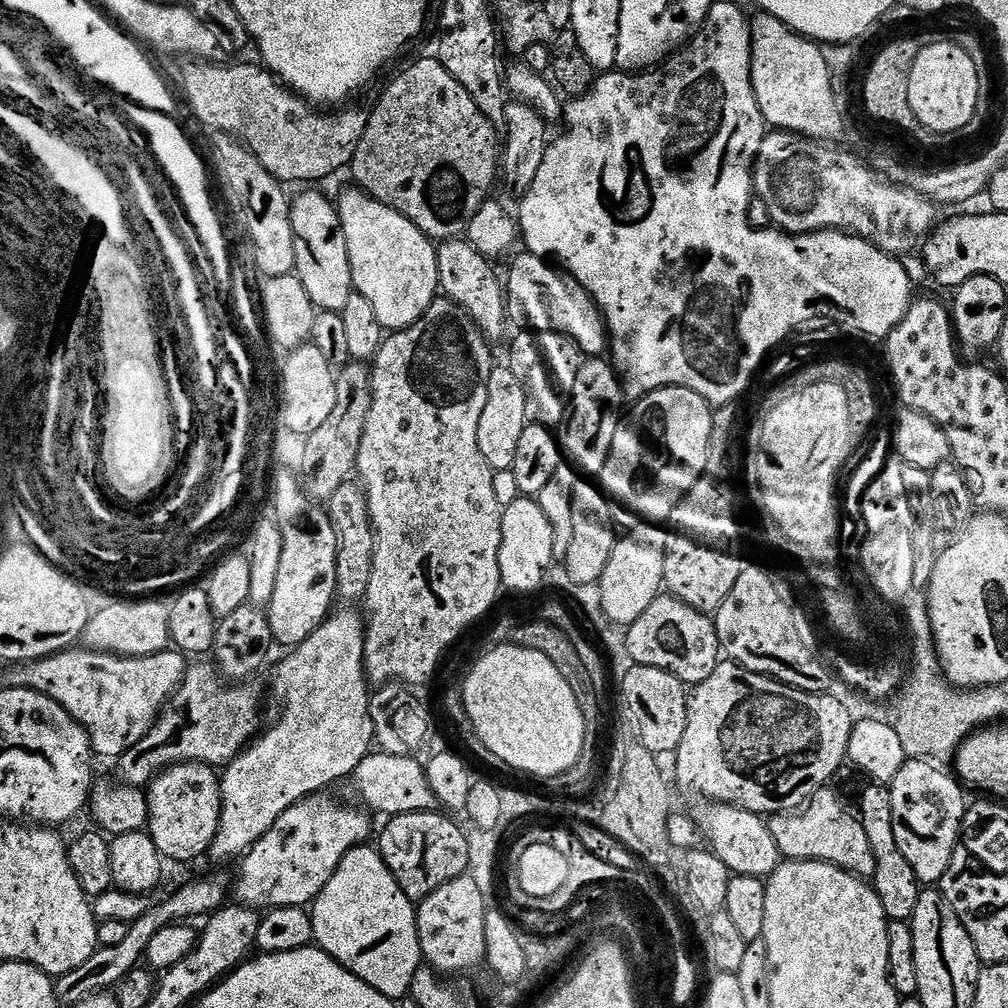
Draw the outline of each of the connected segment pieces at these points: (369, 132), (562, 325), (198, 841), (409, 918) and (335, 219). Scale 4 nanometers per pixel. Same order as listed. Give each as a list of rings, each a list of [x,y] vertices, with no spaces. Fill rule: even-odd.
[[[432,58],[432,60],[414,61],[405,72],[398,73],[389,82],[388,89],[380,96],[380,105],[376,109],[371,109],[368,125],[350,165],[350,173],[352,172],[353,178],[356,179],[353,180],[355,187],[359,188],[361,192],[366,192],[373,200],[401,212],[406,219],[414,222],[414,226],[418,226],[418,230],[422,230],[433,241],[443,242],[463,237],[467,233],[470,218],[474,218],[474,214],[478,214],[480,207],[493,195],[492,187],[498,184],[498,173],[501,168],[502,140],[496,128],[491,124],[490,119],[482,114],[482,110],[478,110],[478,105],[472,99],[469,91],[454,78],[453,74],[450,74],[449,70],[446,70],[446,66],[438,58]]]
[[[527,250],[521,251],[521,256],[511,257],[512,265],[508,268],[506,276],[506,303],[508,306],[508,319],[517,329],[538,332],[557,332],[560,336],[567,336],[585,357],[600,358],[609,351],[608,328],[604,325],[604,316],[598,310],[594,298],[586,294],[582,285],[559,267],[553,266],[549,261],[534,255]]]
[[[174,764],[152,777],[152,783],[146,789],[148,797],[147,833],[154,846],[158,846],[165,861],[196,860],[211,849],[214,834],[218,834],[220,821],[220,776],[207,764]]]
[[[357,846],[345,854],[330,882],[311,903],[312,934],[321,952],[337,960],[346,971],[383,996],[400,1002],[403,996],[405,999],[411,993],[412,979],[422,967],[416,909],[414,901],[406,895],[402,886],[398,886],[394,874],[390,874],[379,851],[372,846]]]
[[[304,192],[291,201],[294,230],[295,275],[299,276],[306,294],[322,312],[338,312],[346,306],[352,293],[350,254],[346,250],[346,234],[340,225],[340,209],[320,192]]]

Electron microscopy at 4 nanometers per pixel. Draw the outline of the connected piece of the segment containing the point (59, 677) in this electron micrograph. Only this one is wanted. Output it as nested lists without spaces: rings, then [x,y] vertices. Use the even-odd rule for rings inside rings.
[[[73,646],[65,651],[56,652],[52,656],[43,656],[41,660],[20,662],[9,668],[12,669],[5,674],[4,682],[2,682],[4,688],[29,688],[38,694],[46,694],[46,698],[54,698],[54,702],[58,702],[58,706],[62,706],[66,709],[66,711],[86,729],[90,742],[92,743],[92,751],[97,757],[112,756],[112,758],[118,758],[122,754],[126,754],[126,750],[130,750],[138,742],[142,742],[142,738],[152,728],[152,723],[160,716],[160,712],[164,709],[164,705],[168,703],[173,692],[180,687],[180,680],[184,677],[186,671],[186,660],[185,657],[176,650],[159,652],[153,656],[114,656],[110,652],[94,652],[83,646]]]

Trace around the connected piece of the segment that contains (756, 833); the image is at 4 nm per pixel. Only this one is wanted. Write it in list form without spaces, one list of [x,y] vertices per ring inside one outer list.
[[[704,802],[694,812],[703,839],[710,845],[722,862],[737,876],[759,876],[767,878],[782,863],[780,842],[774,838],[769,821],[763,815],[747,812],[729,804]]]

